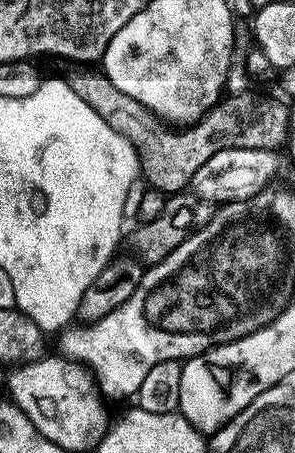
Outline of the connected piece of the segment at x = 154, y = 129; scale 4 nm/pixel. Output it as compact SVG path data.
M78 65L73 69L75 71L68 75L72 93L76 93L80 101L92 105L92 109L96 109L96 113L104 117L104 121L108 121L108 125L128 141L128 145L132 145L138 158L138 170L147 188L161 191L167 197L185 192L196 169L214 155L214 143L220 143L224 137L234 133L234 117L230 111L260 111L258 105L250 103L250 97L239 97L234 93L230 100L227 98L207 111L197 123L185 129L171 129L154 112L140 105L136 97L128 97L128 93L116 89L105 71L90 65Z

